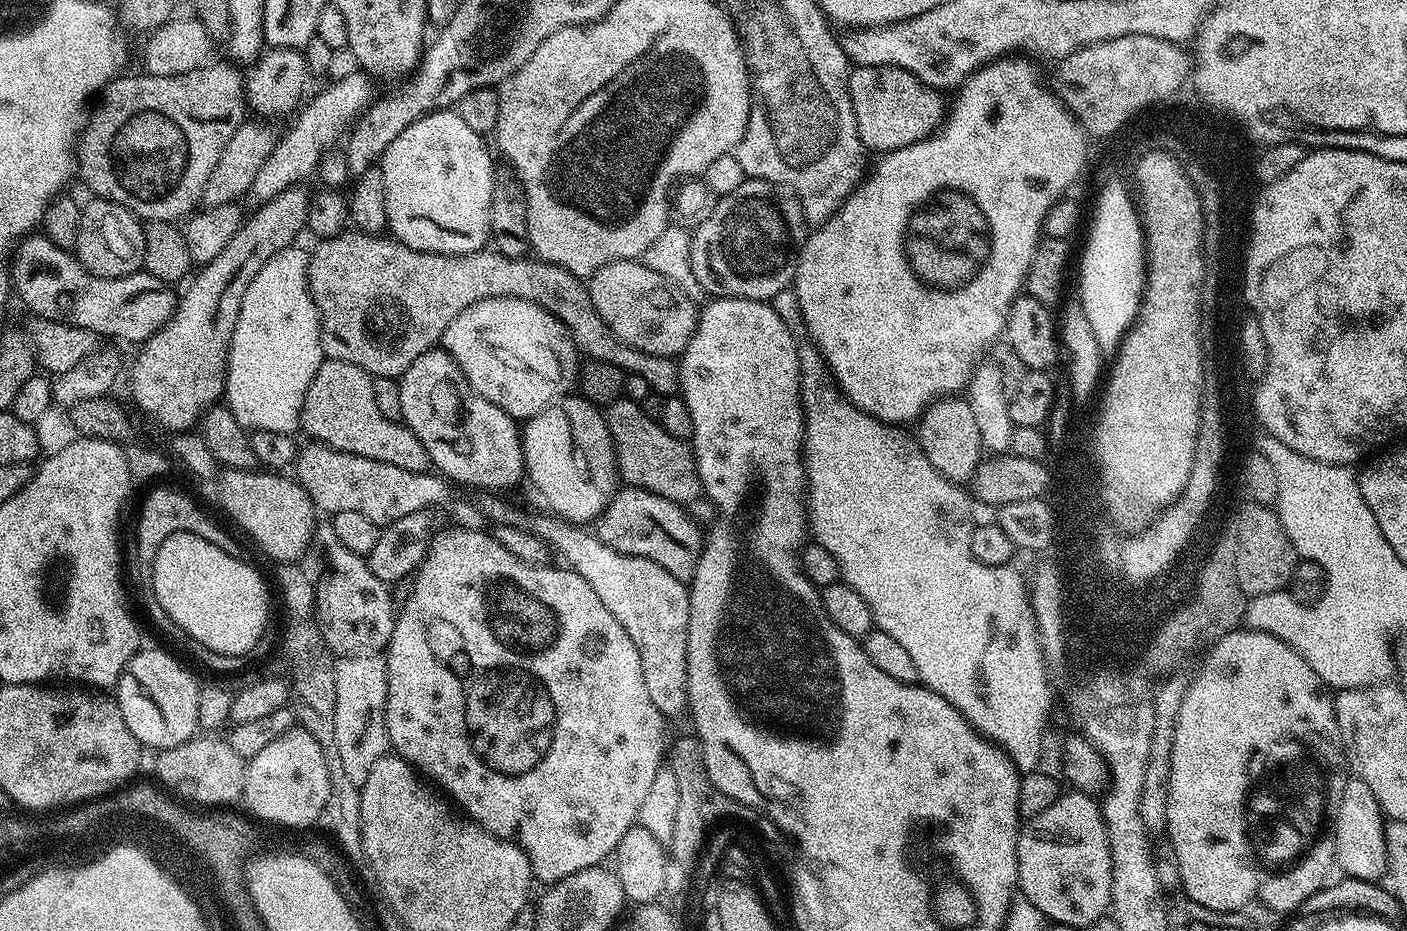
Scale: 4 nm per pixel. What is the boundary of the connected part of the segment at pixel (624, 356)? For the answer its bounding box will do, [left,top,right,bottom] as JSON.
[308,230,680,397]

